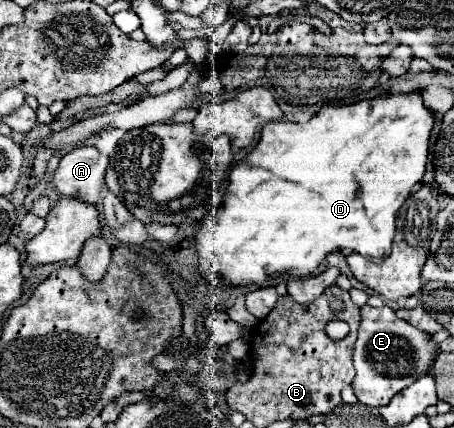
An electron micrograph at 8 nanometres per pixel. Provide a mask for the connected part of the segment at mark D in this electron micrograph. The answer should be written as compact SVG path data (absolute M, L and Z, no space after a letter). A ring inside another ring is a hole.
M402 93L402 95L388 95L388 97L378 97L372 101L360 101L352 105L322 105L320 111L308 121L308 123L268 123L260 131L260 141L252 149L252 153L246 157L244 163L236 165L230 171L228 177L228 191L226 197L214 207L216 211L210 211L202 227L196 233L196 251L198 251L198 265L196 271L204 275L210 283L212 289L218 289L222 285L232 285L232 287L246 287L246 285L262 285L266 281L266 275L292 275L292 277L302 277L302 275L312 275L320 263L324 261L326 255L334 251L354 251L364 257L388 257L390 255L390 245L396 233L396 213L402 207L402 203L408 199L410 189L416 181L422 179L426 171L426 157L428 157L428 145L430 145L430 131L434 127L434 113L422 105L420 93Z

